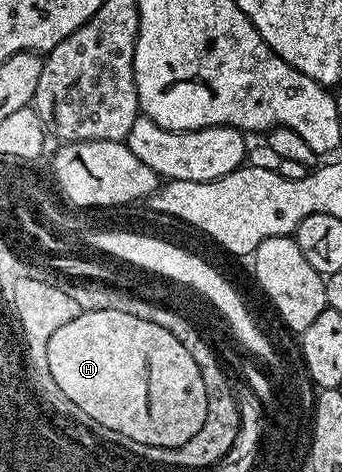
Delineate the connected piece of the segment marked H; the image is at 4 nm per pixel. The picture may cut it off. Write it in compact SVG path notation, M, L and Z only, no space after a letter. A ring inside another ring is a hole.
M90 309L78 317L68 319L66 325L62 325L54 331L48 342L50 370L54 373L54 380L79 409L82 409L87 416L109 429L114 429L117 433L123 433L125 437L130 437L133 441L142 442L146 446L160 447L181 447L190 441L191 437L202 429L202 425L208 416L208 387L202 381L202 373L194 361L189 344L184 343L176 336L175 330L154 325L154 321L142 321L142 317L130 317L130 313L118 311L102 311Z

